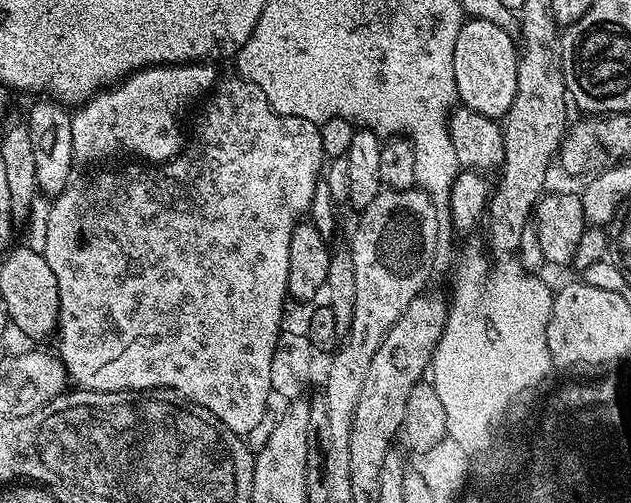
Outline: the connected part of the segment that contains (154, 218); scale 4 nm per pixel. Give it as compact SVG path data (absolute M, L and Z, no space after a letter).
M239 75L232 77L221 76L216 84L212 86L203 102L204 110L200 113L200 118L196 121L196 126L192 129L192 138L187 138L186 144L181 152L177 153L171 161L163 166L164 173L147 173L140 169L137 173L131 173L128 169L100 169L97 173L92 173L89 177L73 180L68 188L55 198L54 204L49 211L49 227L47 228L46 249L43 253L46 263L50 263L50 271L58 279L60 288L60 315L58 318L58 338L60 337L60 348L58 354L64 361L71 380L82 389L96 389L99 393L119 393L121 391L139 391L142 389L166 389L180 394L181 398L195 403L201 410L207 411L213 417L217 417L227 429L247 435L258 427L264 414L269 412L268 397L273 396L272 384L270 383L270 359L274 359L274 347L278 343L282 332L280 324L284 321L284 301L289 300L288 296L288 276L290 275L290 239L296 226L300 224L302 218L311 210L312 200L316 185L322 181L322 170L326 165L326 158L322 151L322 135L319 124L315 121L307 121L302 117L287 117L281 113L275 113L272 105L262 95L262 91L254 83L250 83L246 78Z

